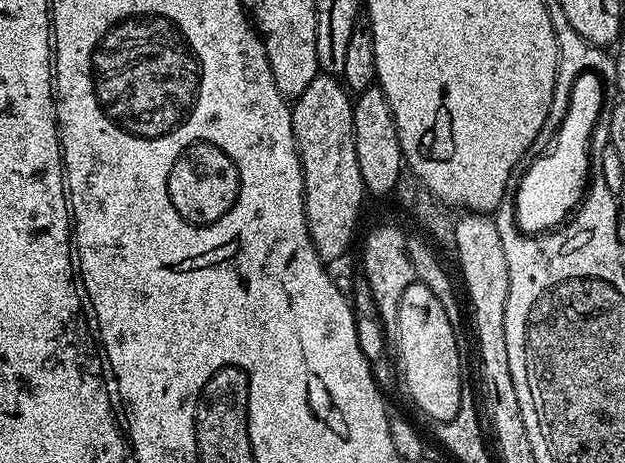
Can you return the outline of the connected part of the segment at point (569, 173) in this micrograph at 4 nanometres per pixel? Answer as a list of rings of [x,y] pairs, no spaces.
[[[586,70],[585,72],[578,74],[577,80],[573,82],[573,88],[570,89],[569,107],[566,109],[564,123],[561,124],[560,131],[553,136],[553,143],[550,147],[550,150],[546,151],[545,153],[542,153],[545,155],[543,155],[541,158],[538,159],[536,157],[532,161],[530,168],[535,170],[535,174],[531,174],[530,170],[528,171],[527,182],[523,182],[523,190],[521,190],[520,194],[517,195],[517,204],[519,205],[519,214],[517,215],[517,217],[519,217],[520,219],[520,223],[518,226],[523,233],[542,234],[549,232],[553,230],[555,227],[562,225],[566,221],[566,218],[573,212],[573,210],[570,207],[570,204],[571,202],[575,201],[575,198],[578,198],[579,186],[581,186],[583,183],[583,170],[586,169],[586,161],[589,157],[591,157],[591,137],[596,131],[597,126],[595,126],[595,124],[598,122],[601,116],[601,112],[605,104],[605,98],[607,98],[607,91],[605,91],[605,89],[603,89],[603,87],[601,86],[600,77],[597,76],[596,73],[589,72],[588,70]]]

